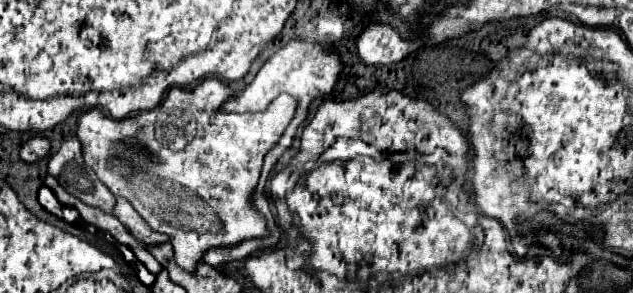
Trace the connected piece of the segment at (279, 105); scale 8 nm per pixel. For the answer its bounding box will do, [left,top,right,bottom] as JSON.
[77,78,297,272]

